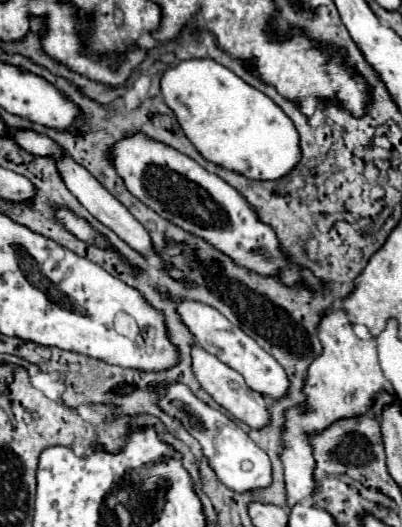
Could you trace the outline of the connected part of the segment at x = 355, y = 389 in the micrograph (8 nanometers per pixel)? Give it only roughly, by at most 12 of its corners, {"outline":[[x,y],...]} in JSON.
{"outline":[[316,331],[306,401],[284,411],[286,503],[314,493],[308,435],[368,413],[386,383],[374,339]]}

